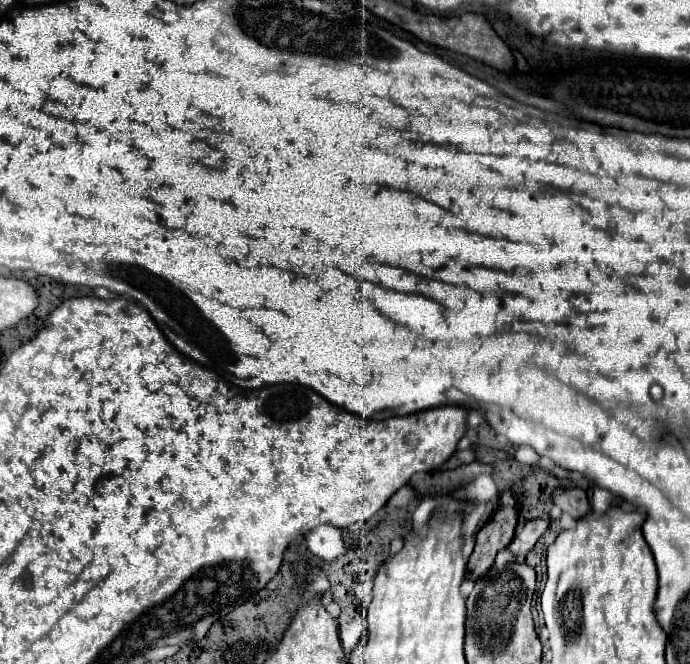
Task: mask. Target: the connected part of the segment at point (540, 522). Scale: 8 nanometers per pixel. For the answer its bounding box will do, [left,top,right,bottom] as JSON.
[509,518,549,556]

